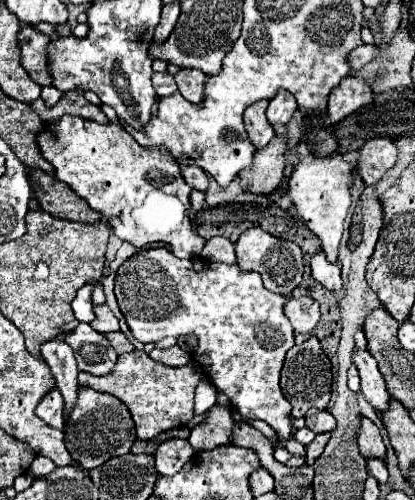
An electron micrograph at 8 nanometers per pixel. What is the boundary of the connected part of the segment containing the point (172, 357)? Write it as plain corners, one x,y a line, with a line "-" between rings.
172,346
172,348
166,348
166,350
160,350
160,348
154,348
150,352
150,356
156,360
156,362
168,362
170,366
184,366
190,362
190,354
184,352
180,346

